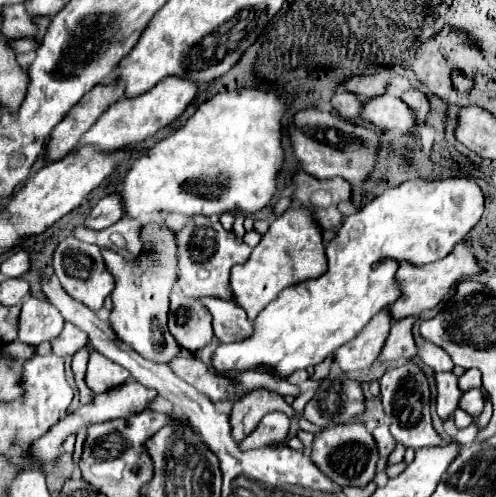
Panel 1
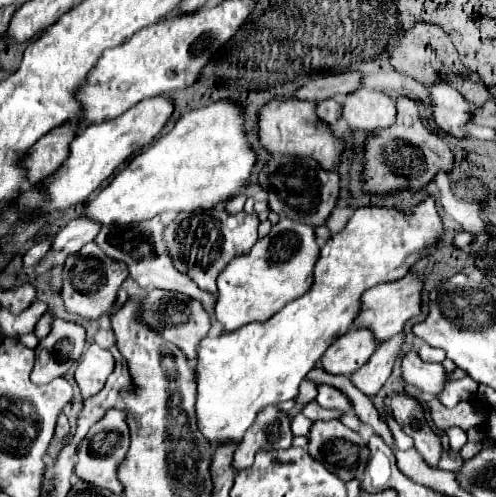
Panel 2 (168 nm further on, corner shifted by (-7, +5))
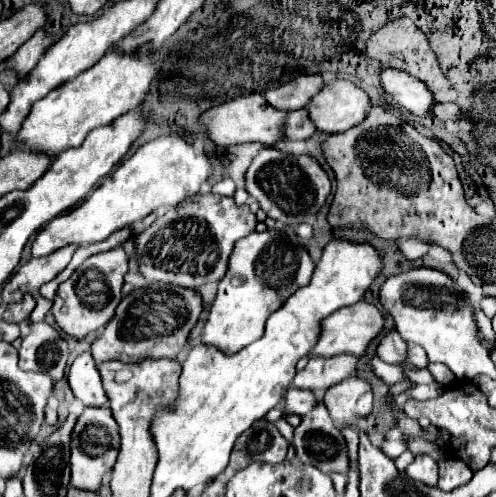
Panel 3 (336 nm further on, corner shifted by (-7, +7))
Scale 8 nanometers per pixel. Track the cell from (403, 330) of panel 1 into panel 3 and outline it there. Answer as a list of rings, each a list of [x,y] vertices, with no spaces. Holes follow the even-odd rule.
[[[349,376],[325,392],[325,406],[331,414],[335,428],[351,426],[357,416],[367,416],[373,408],[371,386],[363,378]]]

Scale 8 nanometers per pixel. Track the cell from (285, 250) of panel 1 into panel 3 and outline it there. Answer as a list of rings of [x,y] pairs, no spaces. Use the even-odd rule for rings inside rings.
[[[275,230],[253,232],[239,240],[229,260],[229,270],[219,282],[217,296],[211,304],[207,324],[203,328],[203,344],[215,346],[223,354],[235,354],[247,344],[263,336],[263,328],[271,312],[279,310],[283,302],[301,286],[307,286],[313,274],[313,262],[305,248],[293,248]]]

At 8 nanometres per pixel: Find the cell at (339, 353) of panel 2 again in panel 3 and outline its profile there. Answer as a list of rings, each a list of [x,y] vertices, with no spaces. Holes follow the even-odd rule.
[[[355,356],[311,358],[309,364],[295,374],[291,384],[295,388],[315,390],[315,394],[323,394],[327,388],[349,378],[355,372],[355,364],[357,364]]]

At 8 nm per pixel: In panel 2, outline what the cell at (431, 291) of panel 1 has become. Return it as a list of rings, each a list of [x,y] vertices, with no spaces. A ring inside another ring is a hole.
[[[415,272],[407,274],[405,278],[373,286],[371,290],[367,290],[367,294],[363,294],[363,310],[359,312],[359,318],[355,320],[353,328],[367,326],[367,328],[375,330],[375,338],[379,338],[379,344],[389,340],[391,336],[395,336],[395,334],[399,334],[403,330],[407,320],[411,320],[411,318],[421,314],[423,286],[425,286],[423,276],[419,276]]]

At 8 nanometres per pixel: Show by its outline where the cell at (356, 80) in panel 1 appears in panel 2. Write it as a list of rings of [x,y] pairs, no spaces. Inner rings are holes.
[[[339,72],[339,74],[327,74],[317,80],[309,80],[297,90],[299,100],[325,100],[335,98],[343,100],[347,94],[355,92],[361,86],[361,74],[359,72]]]

